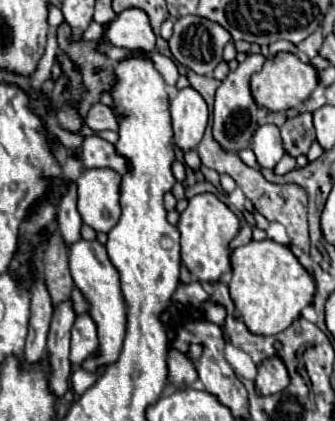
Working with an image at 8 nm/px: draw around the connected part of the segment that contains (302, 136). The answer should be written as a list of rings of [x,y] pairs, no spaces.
[[[305,112],[295,118],[289,118],[281,126],[281,138],[283,138],[283,148],[291,158],[307,154],[309,146],[315,142],[315,128],[311,114]]]

